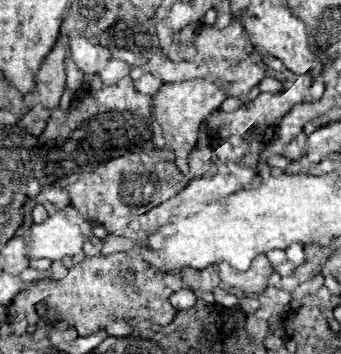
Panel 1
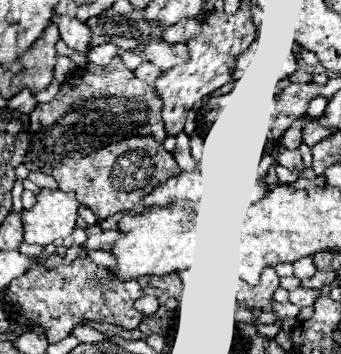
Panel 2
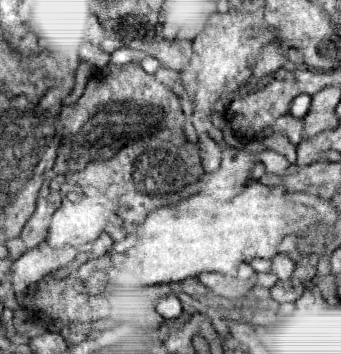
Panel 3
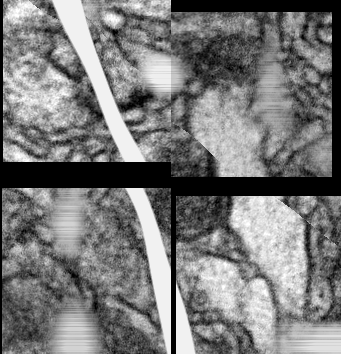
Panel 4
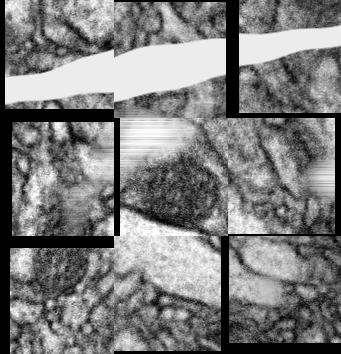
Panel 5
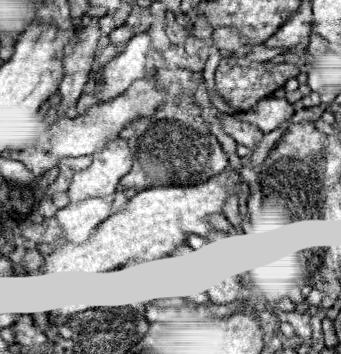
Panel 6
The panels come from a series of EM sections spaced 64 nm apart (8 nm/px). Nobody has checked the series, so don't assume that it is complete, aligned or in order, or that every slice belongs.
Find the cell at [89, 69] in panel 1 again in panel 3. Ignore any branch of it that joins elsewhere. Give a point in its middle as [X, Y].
[93, 33]

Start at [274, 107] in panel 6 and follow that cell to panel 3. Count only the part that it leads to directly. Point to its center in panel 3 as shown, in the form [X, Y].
[233, 176]

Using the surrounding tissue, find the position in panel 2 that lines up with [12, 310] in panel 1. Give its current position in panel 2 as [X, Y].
[6, 297]

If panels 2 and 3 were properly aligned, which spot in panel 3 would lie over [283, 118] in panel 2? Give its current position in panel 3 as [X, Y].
[266, 115]

